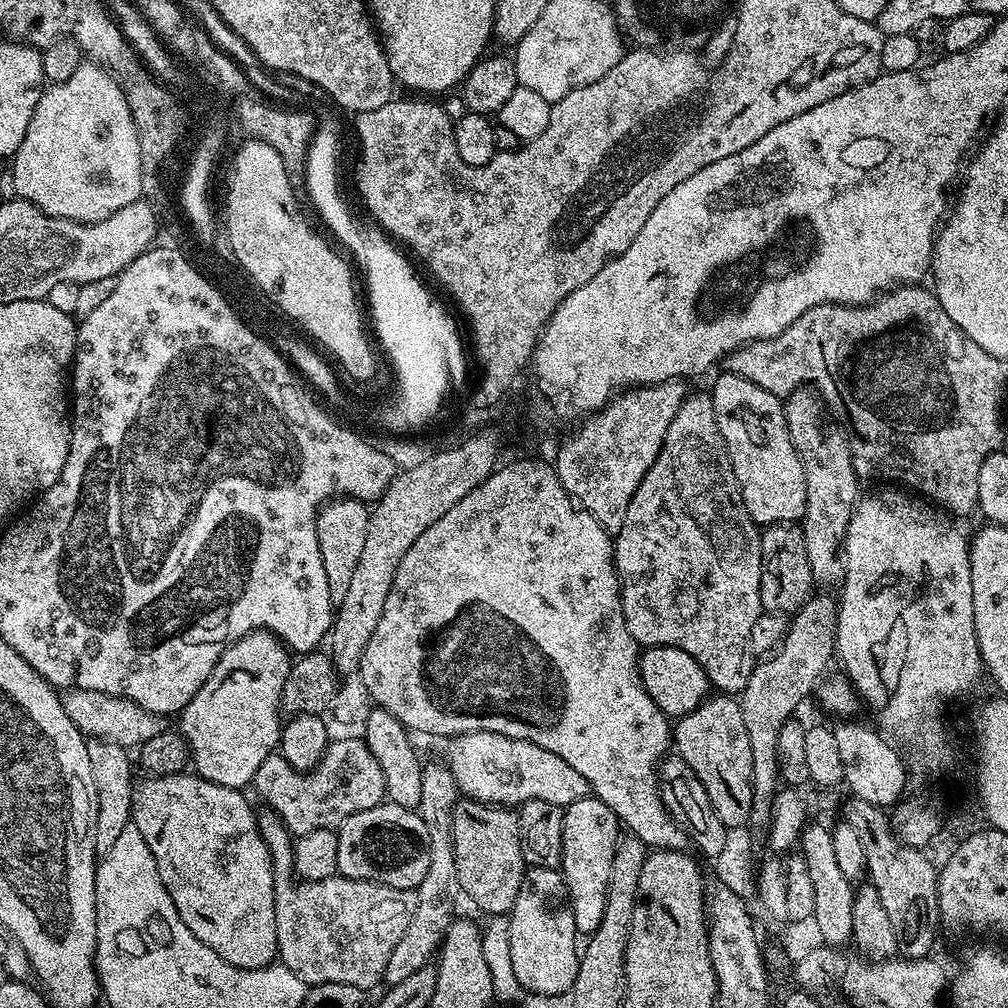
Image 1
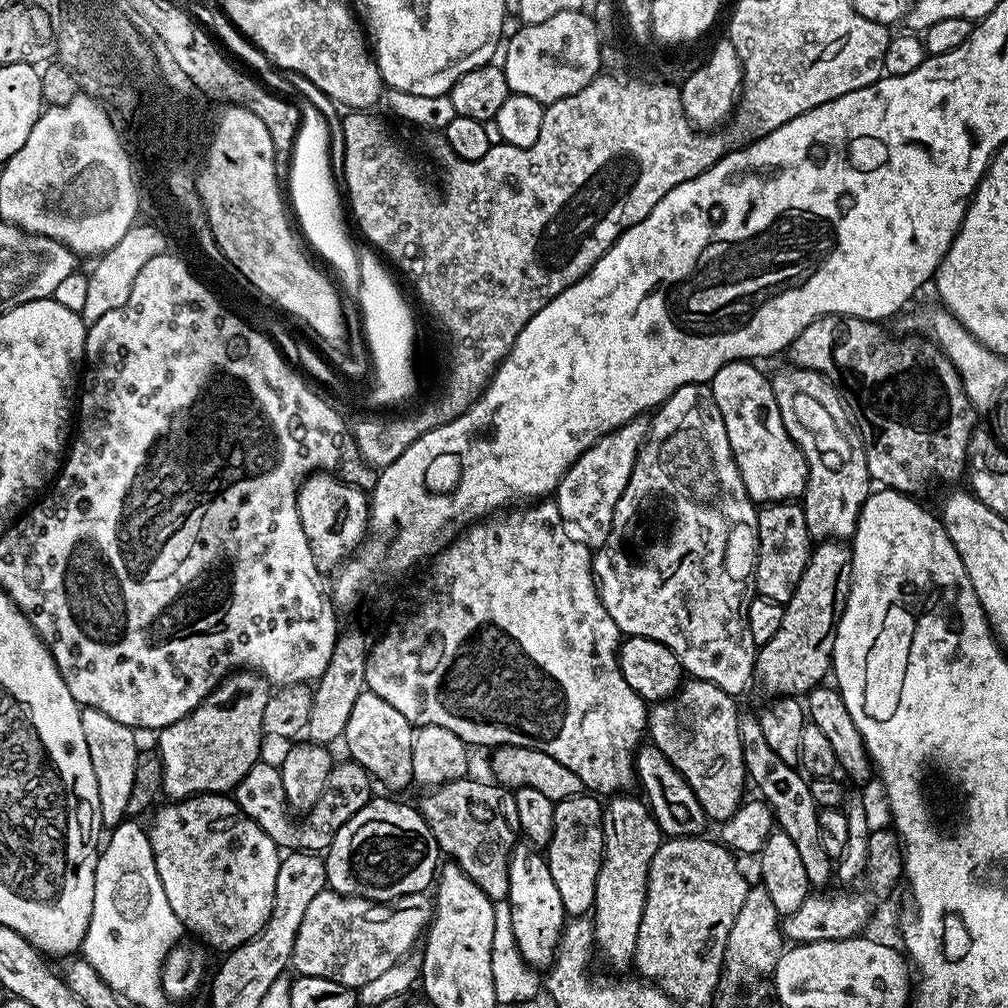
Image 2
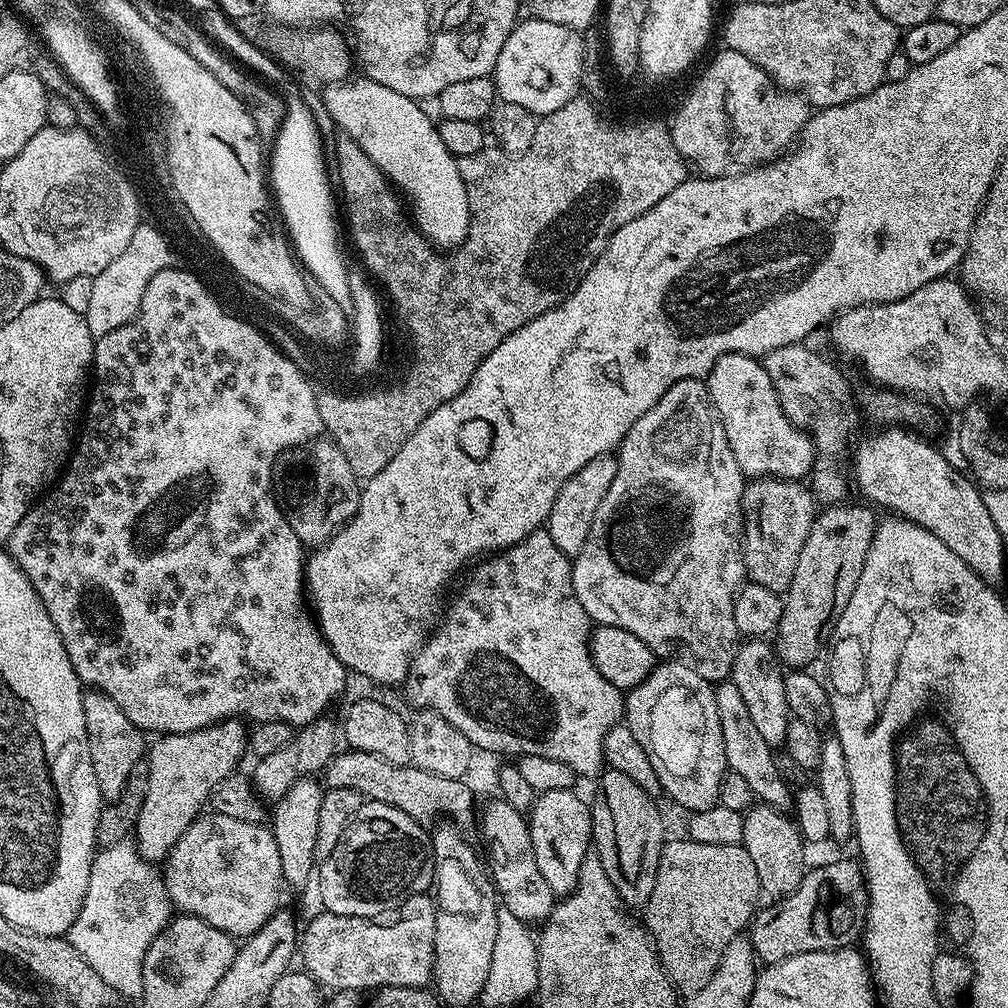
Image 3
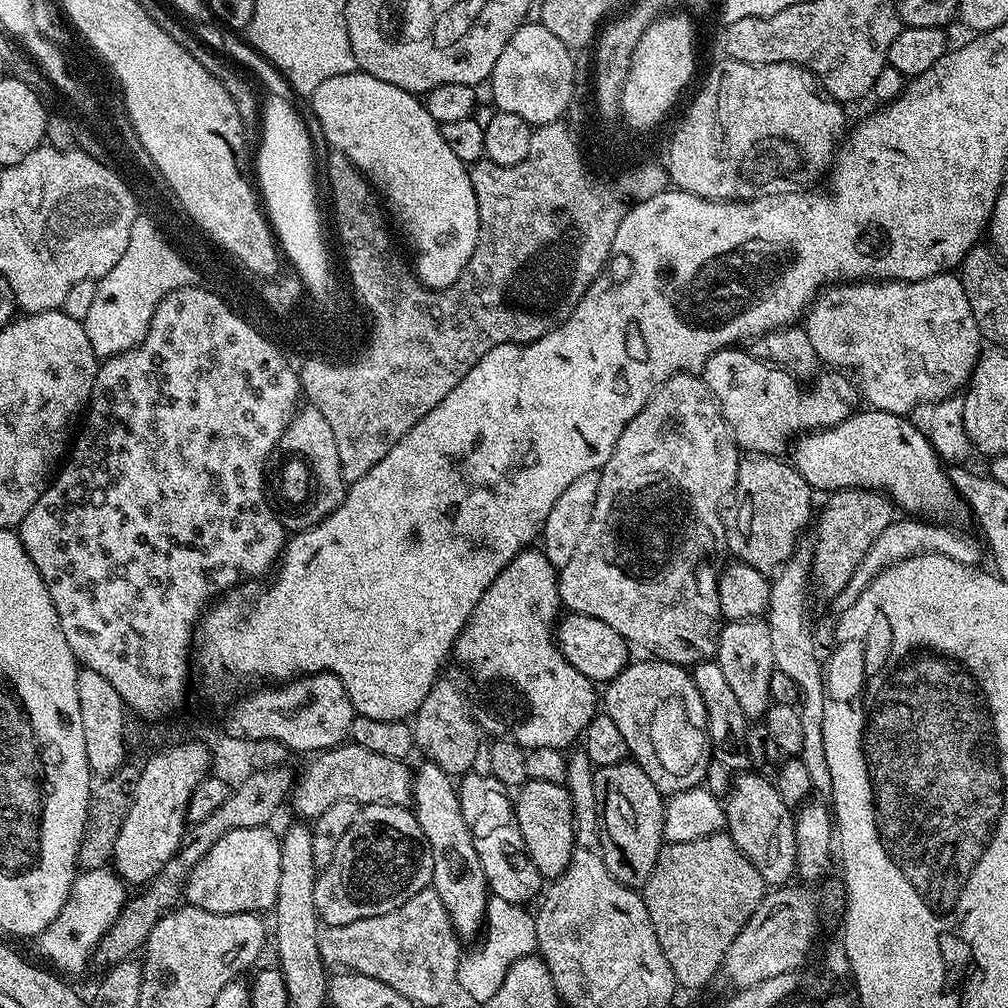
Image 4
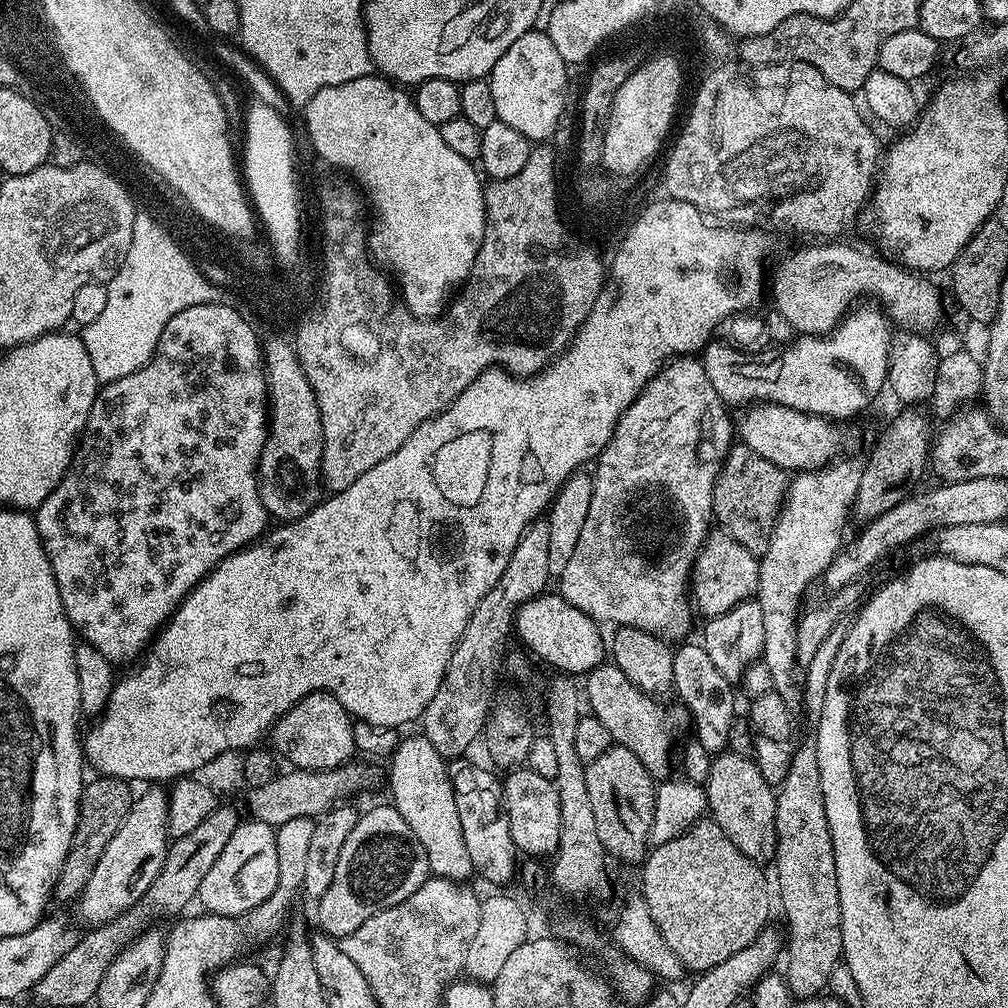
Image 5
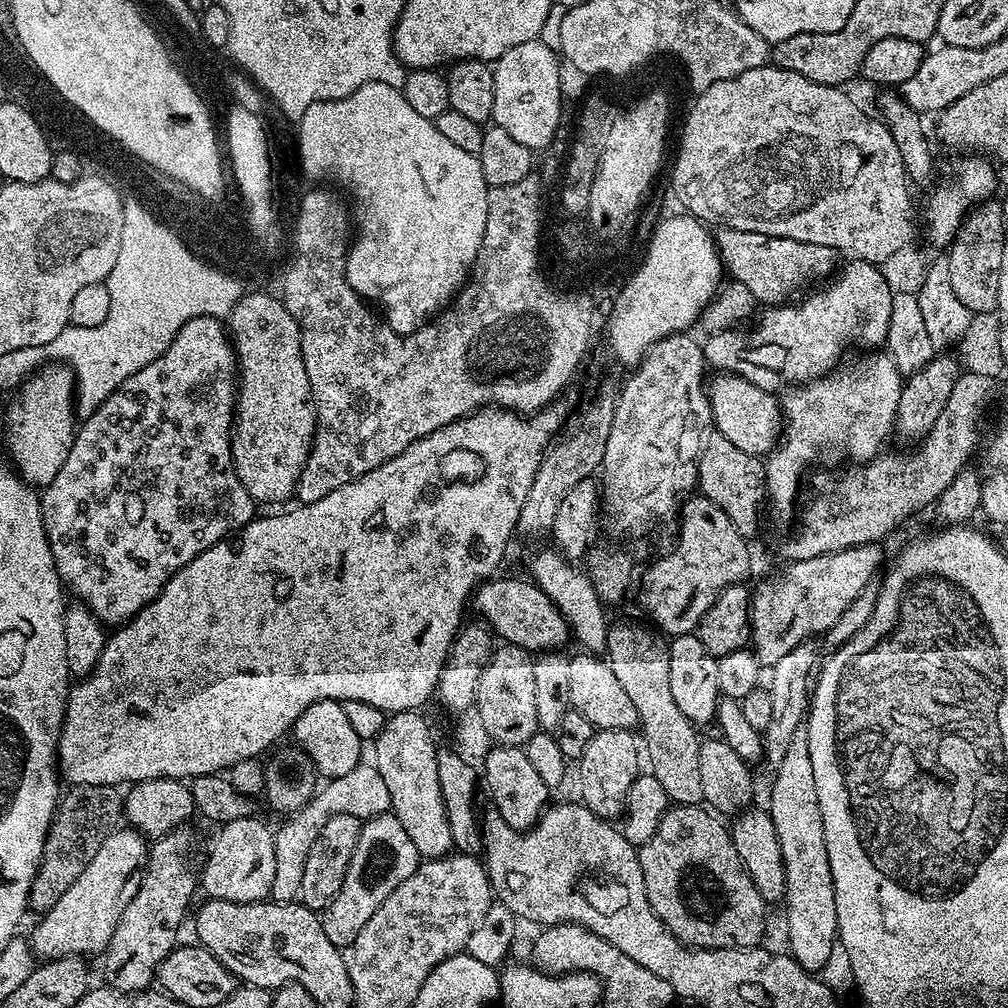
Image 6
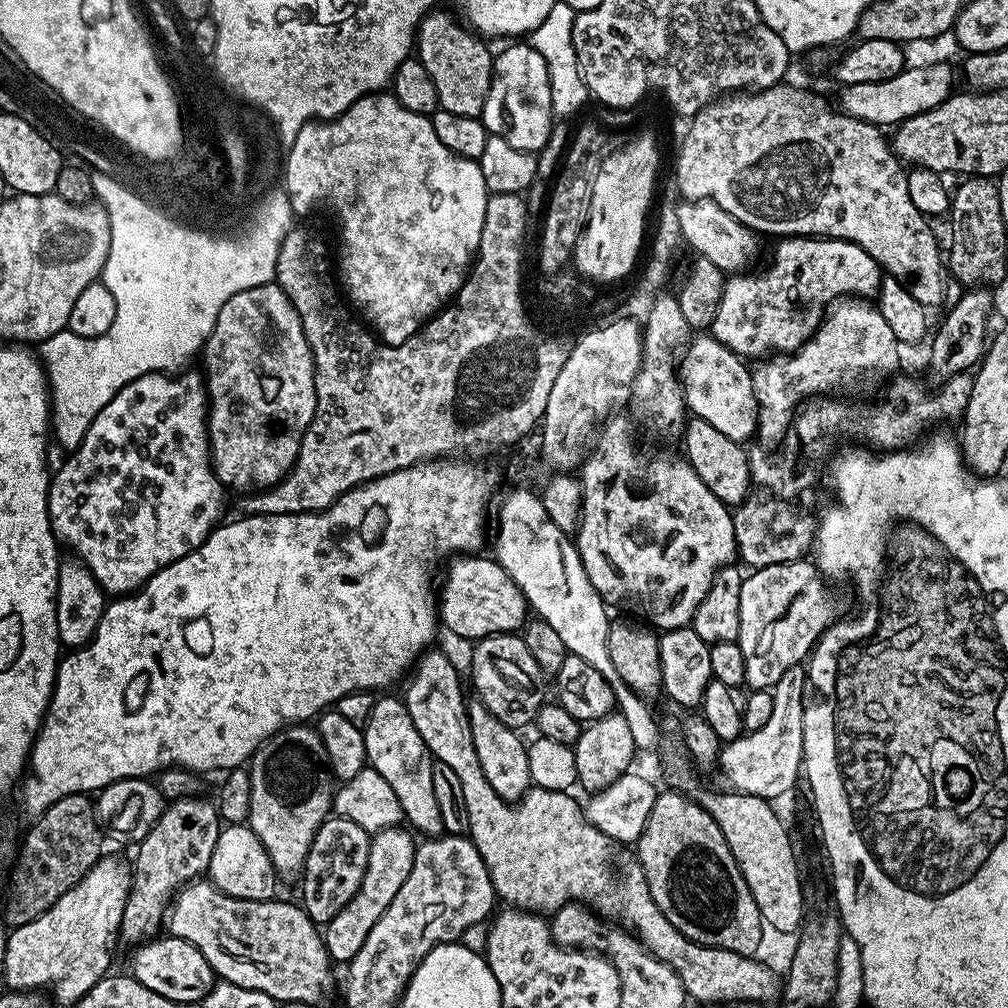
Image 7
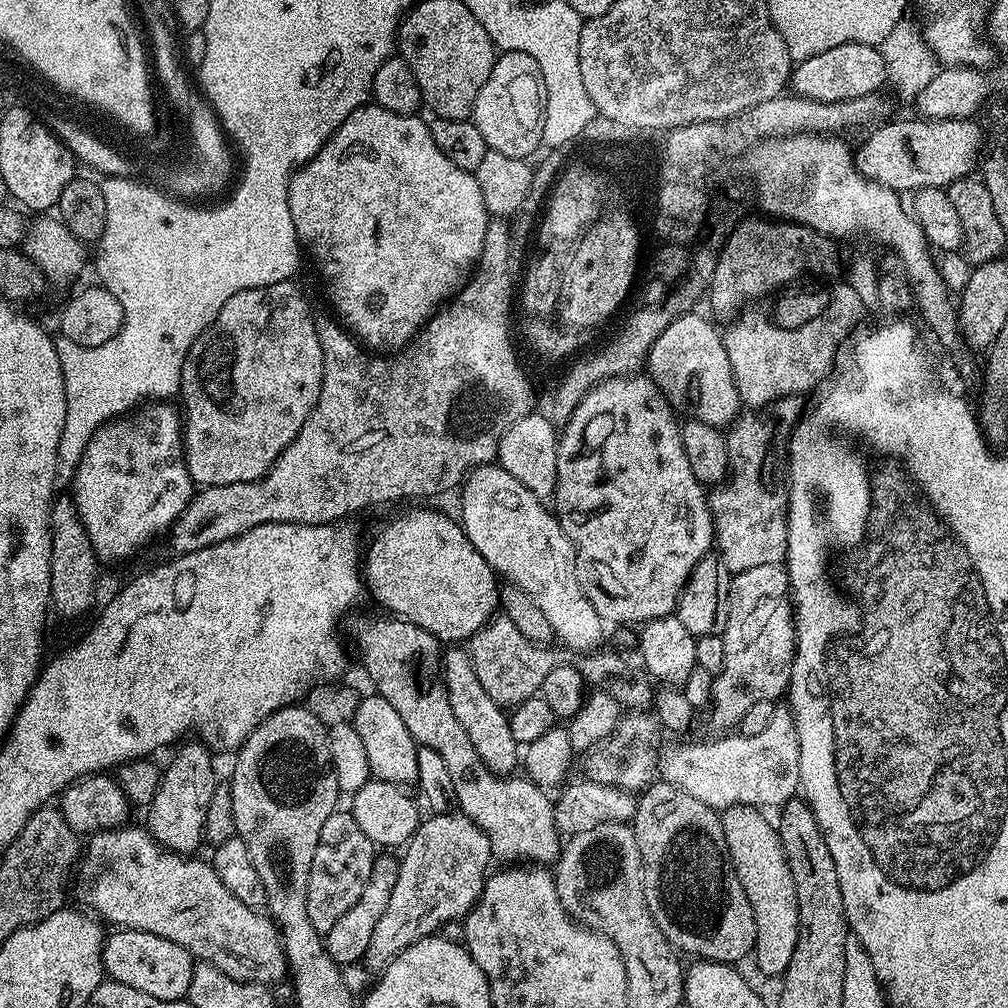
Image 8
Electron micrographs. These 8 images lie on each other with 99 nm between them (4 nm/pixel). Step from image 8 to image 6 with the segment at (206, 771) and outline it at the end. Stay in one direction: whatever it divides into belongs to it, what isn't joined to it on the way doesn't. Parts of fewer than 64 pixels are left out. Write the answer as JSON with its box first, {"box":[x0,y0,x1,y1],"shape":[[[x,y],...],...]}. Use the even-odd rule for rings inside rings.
{"box":[102,827,198,992],"shape":[[[191,827],[175,828],[165,836],[153,839],[147,849],[148,860],[140,876],[140,889],[130,906],[122,910],[118,926],[102,953],[107,987],[117,992],[143,992],[153,987],[156,971],[177,947],[176,931],[188,912],[192,895],[198,892],[198,872],[192,869],[191,852],[196,848]]]}

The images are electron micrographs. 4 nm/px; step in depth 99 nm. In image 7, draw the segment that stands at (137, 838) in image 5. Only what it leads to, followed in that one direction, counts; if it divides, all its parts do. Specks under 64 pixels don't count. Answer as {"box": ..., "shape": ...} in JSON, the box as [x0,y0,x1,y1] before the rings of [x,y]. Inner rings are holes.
{"box":[2,854,133,1006],"shape":[[[108,854],[101,855],[96,865],[88,871],[73,888],[66,890],[46,914],[34,922],[11,929],[6,942],[6,958],[2,962],[4,980],[12,990],[44,990],[53,988],[52,996],[60,1004],[74,1006],[90,991],[99,980],[109,975],[112,964],[112,947],[118,944],[120,923],[124,907],[128,901],[128,892],[132,889],[133,873],[124,869],[120,860]]]}

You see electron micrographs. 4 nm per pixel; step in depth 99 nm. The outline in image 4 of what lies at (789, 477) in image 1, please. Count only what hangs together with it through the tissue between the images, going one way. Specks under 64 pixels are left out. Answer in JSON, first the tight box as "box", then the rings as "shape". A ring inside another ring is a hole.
{"box":[702,346,854,456],"shape":[[[733,346],[715,352],[704,363],[702,379],[728,423],[736,447],[745,453],[780,456],[793,438],[822,428],[832,428],[852,415],[854,405],[848,393],[849,377],[843,371],[821,371],[809,388],[800,388],[801,381],[787,369],[768,364],[752,355],[751,351],[740,350]]]}

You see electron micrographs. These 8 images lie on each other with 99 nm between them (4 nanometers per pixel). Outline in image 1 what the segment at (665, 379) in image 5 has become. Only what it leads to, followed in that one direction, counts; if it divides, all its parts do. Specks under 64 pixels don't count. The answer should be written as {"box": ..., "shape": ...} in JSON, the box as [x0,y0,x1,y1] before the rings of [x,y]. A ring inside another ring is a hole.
{"box":[614,395,762,694],"shape":[[[685,395],[678,414],[674,414],[674,422],[670,430],[666,430],[666,438],[662,442],[662,450],[650,470],[646,470],[646,478],[634,490],[634,498],[626,506],[626,518],[622,518],[622,526],[614,534],[614,559],[616,574],[620,577],[620,601],[624,607],[626,626],[635,638],[637,645],[653,648],[654,646],[674,646],[678,650],[686,650],[690,658],[702,666],[708,676],[709,685],[724,694],[739,694],[744,691],[746,682],[750,682],[750,674],[754,667],[754,653],[750,646],[750,630],[754,622],[758,622],[761,614],[760,583],[762,582],[762,550],[760,549],[761,529],[750,518],[746,506],[742,502],[742,494],[738,482],[734,478],[734,470],[730,466],[728,451],[724,445],[722,434],[716,425],[711,395]]]}

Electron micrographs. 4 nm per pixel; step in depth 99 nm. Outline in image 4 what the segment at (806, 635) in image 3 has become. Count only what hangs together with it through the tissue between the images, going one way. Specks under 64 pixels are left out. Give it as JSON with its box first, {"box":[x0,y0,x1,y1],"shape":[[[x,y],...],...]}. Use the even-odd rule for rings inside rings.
{"box":[810,488,894,598],"shape":[[[842,488],[839,492],[827,497],[828,505],[824,510],[819,511],[816,524],[816,541],[810,545],[812,553],[812,567],[810,569],[810,584],[820,596],[828,596],[834,598],[842,590],[842,586],[846,586],[846,582],[850,582],[850,578],[854,578],[854,570],[858,570],[858,562],[862,562],[862,558],[866,558],[866,550],[870,550],[870,546],[874,546],[874,538],[878,538],[878,534],[882,534],[882,530],[886,530],[886,526],[890,526],[890,522],[894,519],[894,505],[892,497],[885,496],[881,493],[871,491],[867,488]]]}

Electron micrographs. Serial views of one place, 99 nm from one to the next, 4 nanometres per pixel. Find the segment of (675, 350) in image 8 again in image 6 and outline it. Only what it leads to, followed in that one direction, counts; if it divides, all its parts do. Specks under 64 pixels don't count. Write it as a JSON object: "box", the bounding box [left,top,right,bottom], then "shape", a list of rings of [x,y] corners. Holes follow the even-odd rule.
{"box":[707,374,782,457],"shape":[[[716,374],[713,377],[707,390],[715,431],[724,436],[726,442],[734,442],[738,450],[746,450],[751,456],[767,457],[782,435],[782,406],[777,397],[741,376]]]}

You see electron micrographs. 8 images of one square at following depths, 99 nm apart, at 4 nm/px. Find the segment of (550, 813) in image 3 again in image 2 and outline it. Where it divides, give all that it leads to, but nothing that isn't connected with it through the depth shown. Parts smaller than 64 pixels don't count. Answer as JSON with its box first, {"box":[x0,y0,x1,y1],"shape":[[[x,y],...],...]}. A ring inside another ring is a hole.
{"box":[546,794,604,918],"shape":[[[592,794],[571,796],[557,800],[552,815],[552,837],[548,839],[546,859],[554,878],[554,887],[562,897],[564,911],[572,918],[584,918],[591,913],[596,875],[600,863],[604,861],[604,825],[602,804],[599,802]]]}

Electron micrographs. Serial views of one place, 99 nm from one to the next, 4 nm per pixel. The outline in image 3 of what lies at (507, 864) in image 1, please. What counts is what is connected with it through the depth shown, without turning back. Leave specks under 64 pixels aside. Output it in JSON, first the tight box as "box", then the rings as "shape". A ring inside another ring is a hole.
{"box":[322,751,472,822],"shape":[[[337,751],[335,758],[329,762],[327,768],[323,769],[322,780],[328,788],[349,788],[359,792],[369,801],[377,800],[383,804],[392,804],[398,810],[402,810],[402,814],[413,816],[414,819],[421,822],[428,822],[431,816],[440,816],[443,812],[448,816],[468,816],[472,812],[472,792],[464,785],[463,779],[446,778],[415,766],[391,764],[386,762],[386,758],[378,758],[374,754],[365,752]]]}

